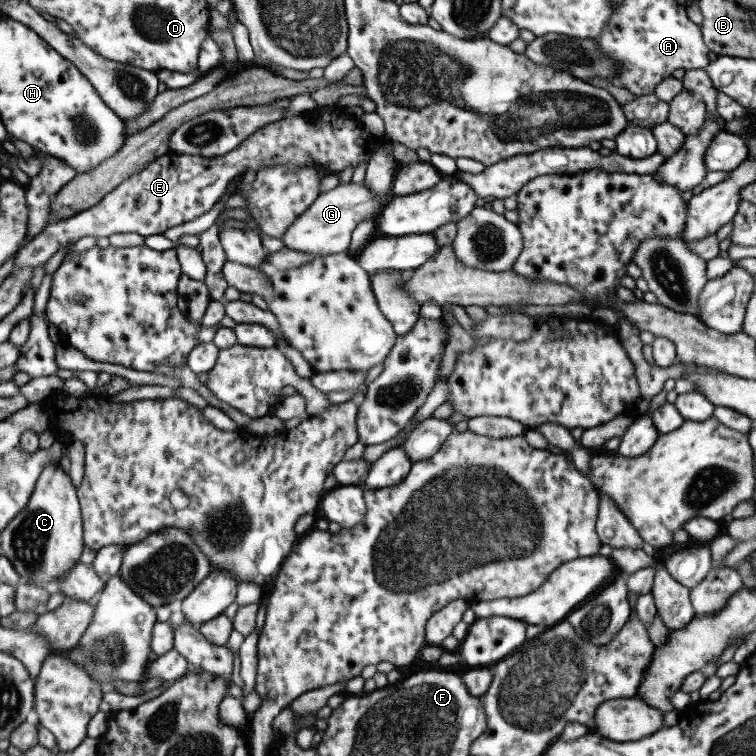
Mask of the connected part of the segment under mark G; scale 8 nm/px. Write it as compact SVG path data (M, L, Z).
M362 182L338 184L317 196L311 206L287 226L281 241L284 247L291 250L305 251L317 256L345 252L349 247L353 228L361 220L377 221L383 206L394 196L391 188L375 199L375 195Z

